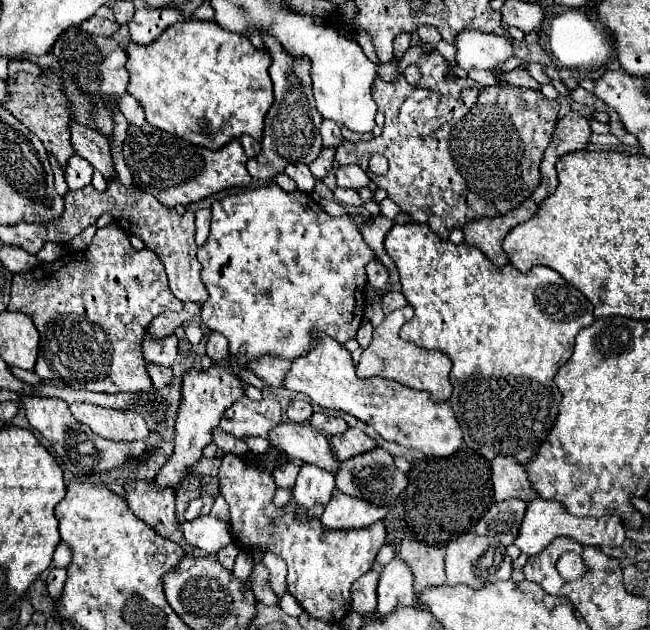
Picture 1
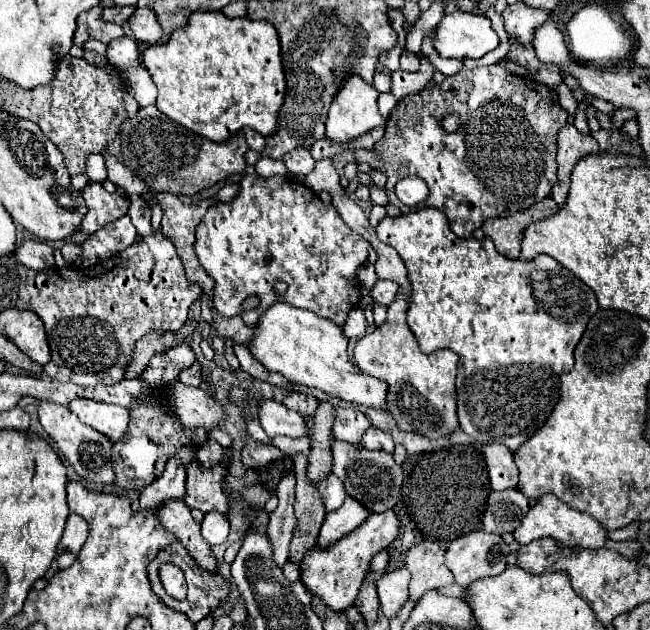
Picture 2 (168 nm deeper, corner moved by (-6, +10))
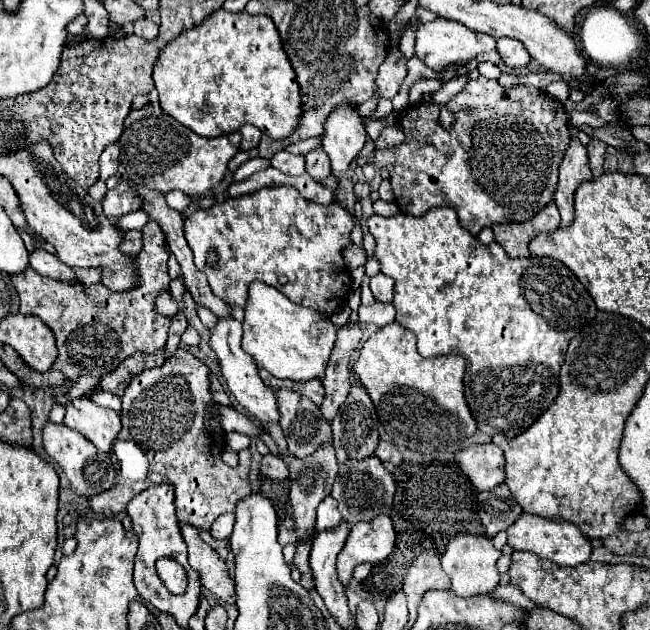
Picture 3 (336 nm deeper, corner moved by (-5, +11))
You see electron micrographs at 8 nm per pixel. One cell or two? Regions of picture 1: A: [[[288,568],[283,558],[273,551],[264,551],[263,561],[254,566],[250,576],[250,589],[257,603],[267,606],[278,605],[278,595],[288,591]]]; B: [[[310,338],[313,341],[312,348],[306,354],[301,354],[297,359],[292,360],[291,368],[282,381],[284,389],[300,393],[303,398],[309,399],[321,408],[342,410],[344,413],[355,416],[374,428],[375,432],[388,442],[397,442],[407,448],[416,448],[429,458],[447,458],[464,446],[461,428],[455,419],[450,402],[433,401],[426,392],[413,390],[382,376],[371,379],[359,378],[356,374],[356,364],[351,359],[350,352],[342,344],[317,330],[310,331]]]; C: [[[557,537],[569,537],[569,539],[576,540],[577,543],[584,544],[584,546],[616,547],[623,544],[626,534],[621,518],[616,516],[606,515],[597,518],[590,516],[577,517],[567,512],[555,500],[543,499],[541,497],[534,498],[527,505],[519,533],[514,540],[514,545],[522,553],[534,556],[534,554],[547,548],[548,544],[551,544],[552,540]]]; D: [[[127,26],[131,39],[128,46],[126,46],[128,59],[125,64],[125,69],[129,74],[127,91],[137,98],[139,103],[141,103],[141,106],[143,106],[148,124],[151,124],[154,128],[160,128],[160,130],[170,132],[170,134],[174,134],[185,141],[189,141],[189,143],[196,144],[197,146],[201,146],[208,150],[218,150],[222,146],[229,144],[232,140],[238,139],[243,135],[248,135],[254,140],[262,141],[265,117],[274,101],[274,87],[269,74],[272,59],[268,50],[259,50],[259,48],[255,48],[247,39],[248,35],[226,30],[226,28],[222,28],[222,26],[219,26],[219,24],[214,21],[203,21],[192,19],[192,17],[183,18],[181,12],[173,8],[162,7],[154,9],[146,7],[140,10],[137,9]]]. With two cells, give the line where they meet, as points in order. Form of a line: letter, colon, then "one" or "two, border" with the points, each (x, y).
A: two, border (263, 561), (268, 569), (272, 590), (277, 595)
B: one
C: one
D: two, border (182, 18), (169, 25), (150, 43), (137, 44), (131, 42)

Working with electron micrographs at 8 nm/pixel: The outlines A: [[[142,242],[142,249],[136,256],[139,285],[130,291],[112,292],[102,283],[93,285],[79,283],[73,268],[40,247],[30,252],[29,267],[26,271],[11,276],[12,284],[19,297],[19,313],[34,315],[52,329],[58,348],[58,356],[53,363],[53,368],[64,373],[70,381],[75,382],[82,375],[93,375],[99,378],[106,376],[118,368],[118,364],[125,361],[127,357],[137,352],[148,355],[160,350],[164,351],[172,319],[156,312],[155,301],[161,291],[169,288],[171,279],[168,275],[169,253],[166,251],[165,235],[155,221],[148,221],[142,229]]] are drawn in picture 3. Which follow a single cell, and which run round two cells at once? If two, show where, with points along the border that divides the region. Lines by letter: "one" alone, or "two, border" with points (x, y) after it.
A: two, border (29, 265), (38, 273), (49, 278), (66, 282), (77, 282)

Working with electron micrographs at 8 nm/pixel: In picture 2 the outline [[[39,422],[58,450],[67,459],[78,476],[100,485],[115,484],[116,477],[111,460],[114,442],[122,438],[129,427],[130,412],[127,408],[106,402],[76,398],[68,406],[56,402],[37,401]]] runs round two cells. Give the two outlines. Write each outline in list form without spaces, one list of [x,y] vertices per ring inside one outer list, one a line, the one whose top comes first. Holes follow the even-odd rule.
[[[76,398],[68,407],[80,422],[105,434],[113,442],[118,442],[129,427],[130,412],[123,406]]]
[[[37,401],[36,412],[39,414],[39,422],[50,438],[55,442],[58,450],[67,459],[78,476],[94,481],[100,485],[107,483],[115,484],[116,477],[113,469],[113,460],[111,460],[114,442],[80,422],[75,413],[68,406],[56,404],[56,402]]]

